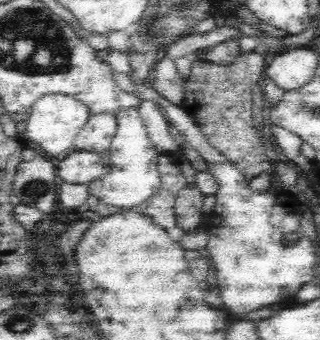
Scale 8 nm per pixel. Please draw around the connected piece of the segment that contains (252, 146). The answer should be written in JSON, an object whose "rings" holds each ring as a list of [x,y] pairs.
{"rings":[[[241,52],[236,57],[236,60],[229,65],[218,65],[211,62],[199,61],[196,59],[191,64],[191,72],[184,79],[184,98],[181,102],[181,107],[190,115],[194,124],[200,127],[202,134],[206,140],[222,153],[228,161],[238,170],[242,171],[242,175],[246,181],[251,181],[262,172],[270,172],[271,161],[264,154],[264,147],[254,129],[252,121],[252,90],[254,85],[261,83],[265,75],[265,68],[269,61],[269,57],[252,52]]]}

